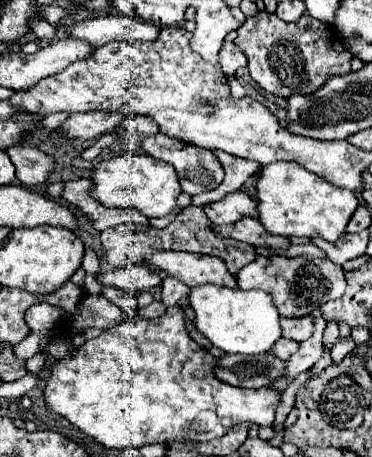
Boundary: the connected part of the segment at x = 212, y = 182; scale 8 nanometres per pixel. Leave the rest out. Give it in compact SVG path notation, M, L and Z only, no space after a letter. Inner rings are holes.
M151 135L143 141L143 151L155 159L161 159L165 163L169 163L171 167L175 167L179 179L181 179L181 189L183 193L189 193L189 195L199 195L203 193L205 189L215 189L221 181L223 181L223 167L221 163L217 161L215 153L213 151L207 151L207 149L199 149L199 147L193 147L193 145L183 145L167 135Z

